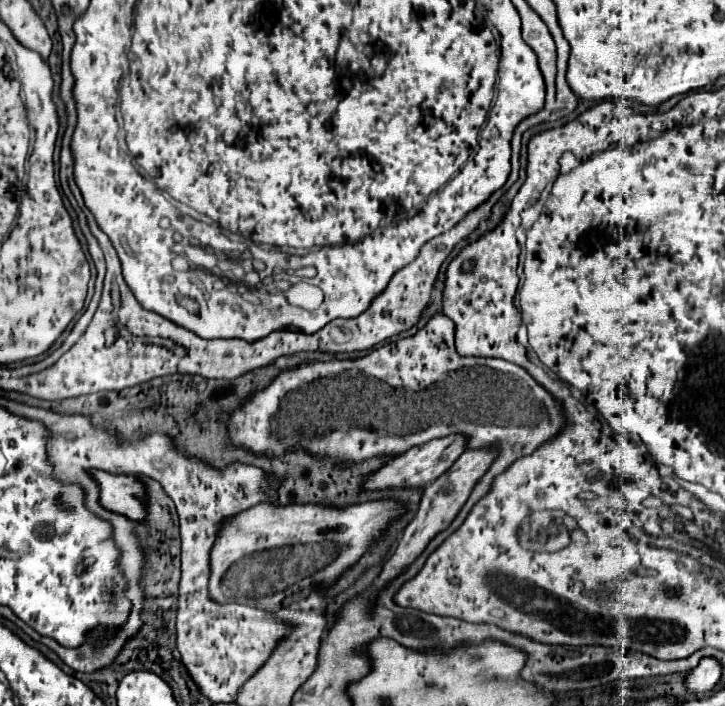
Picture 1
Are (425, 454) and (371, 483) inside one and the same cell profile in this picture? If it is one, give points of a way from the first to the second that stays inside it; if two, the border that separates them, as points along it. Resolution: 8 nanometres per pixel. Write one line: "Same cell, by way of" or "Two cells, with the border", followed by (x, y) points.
Same cell, by way of (416, 460)

